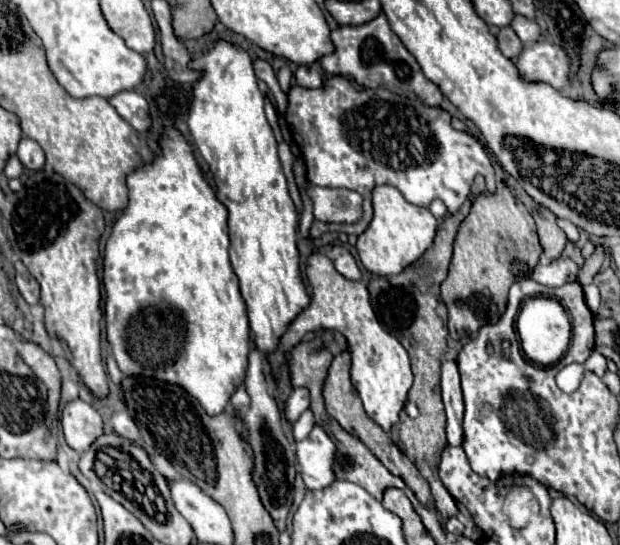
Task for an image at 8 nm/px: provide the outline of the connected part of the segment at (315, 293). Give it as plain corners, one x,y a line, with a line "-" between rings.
323,253
309,255
307,279
311,285
311,305
303,313
299,313
299,317
289,325
287,333
281,337
279,351
269,355
273,373
277,373
279,367
283,365
285,359
283,351
295,347
305,334
318,329
337,329
349,341
351,381
359,391
367,415
375,423
379,423
385,431
389,431
397,423
399,413
407,401
407,391
413,385
413,373
411,373
407,351
393,335
389,335
379,325
371,307
367,285
363,281
351,281
339,275
337,269
333,267
333,261
327,255

